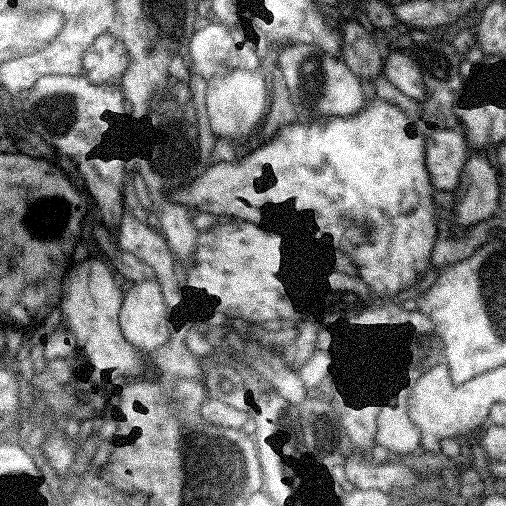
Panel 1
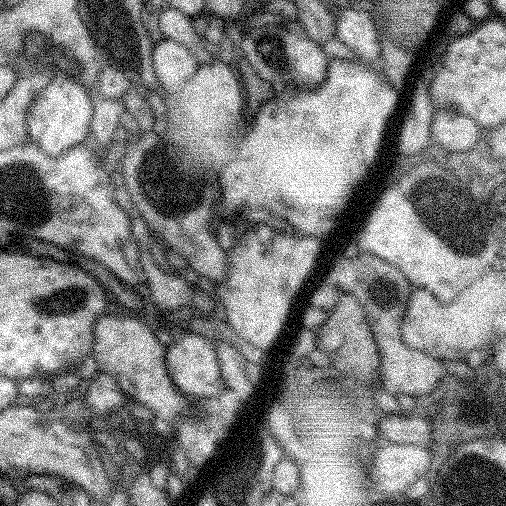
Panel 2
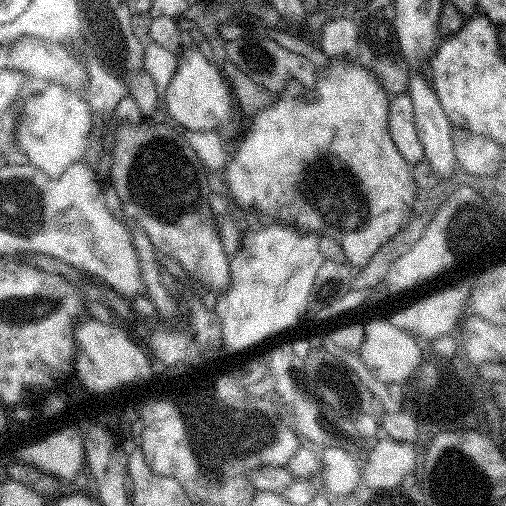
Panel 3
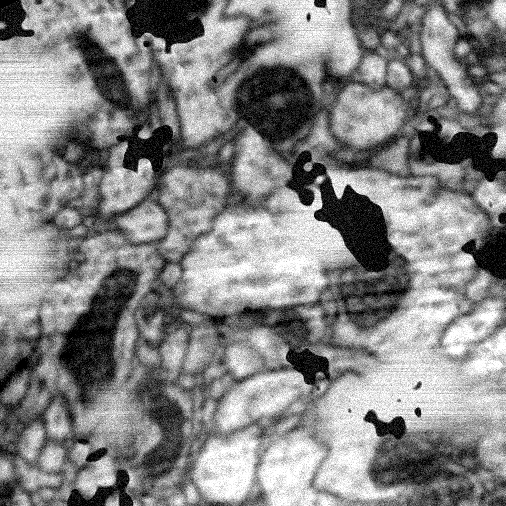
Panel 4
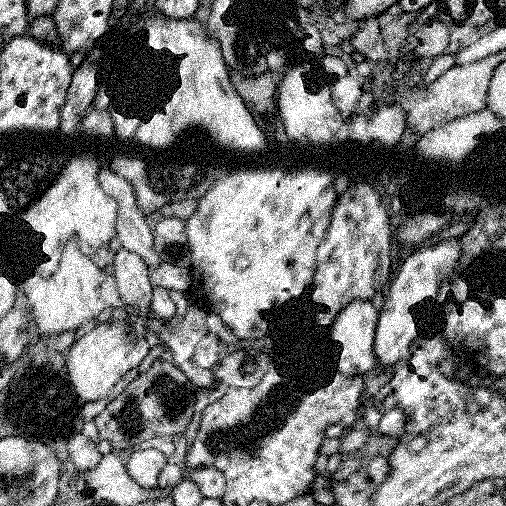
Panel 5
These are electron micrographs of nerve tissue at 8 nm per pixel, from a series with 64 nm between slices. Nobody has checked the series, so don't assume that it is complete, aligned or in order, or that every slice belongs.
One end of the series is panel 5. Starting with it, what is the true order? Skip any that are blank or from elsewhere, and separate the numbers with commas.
5, 4, 3, 2, 1

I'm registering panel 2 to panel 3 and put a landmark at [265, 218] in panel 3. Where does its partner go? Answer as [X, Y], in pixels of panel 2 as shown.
[258, 213]

